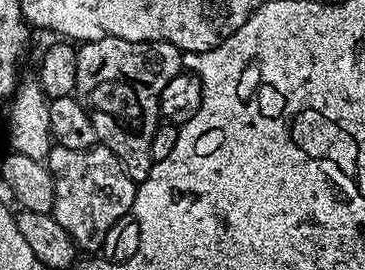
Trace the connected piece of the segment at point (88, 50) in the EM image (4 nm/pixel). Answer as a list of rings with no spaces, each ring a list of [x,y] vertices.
[[[101,35],[92,41],[82,42],[77,47],[77,91],[81,93],[86,87],[95,87],[93,79],[85,83],[85,63],[97,63],[97,75],[93,75],[93,79],[102,79],[104,87],[125,87],[125,75],[121,75],[121,66],[127,65],[127,71],[133,71],[133,87],[137,87],[133,95],[161,95],[167,81],[182,74],[183,53],[175,45],[163,41],[140,43],[125,41],[114,35]]]

